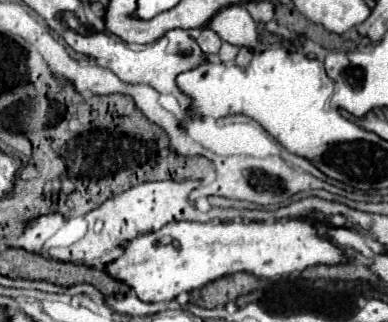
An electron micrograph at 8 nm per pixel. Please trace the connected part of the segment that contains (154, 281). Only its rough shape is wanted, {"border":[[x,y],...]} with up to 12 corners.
{"border":[[316,220],[172,222],[104,270],[142,302],[344,262]]}

